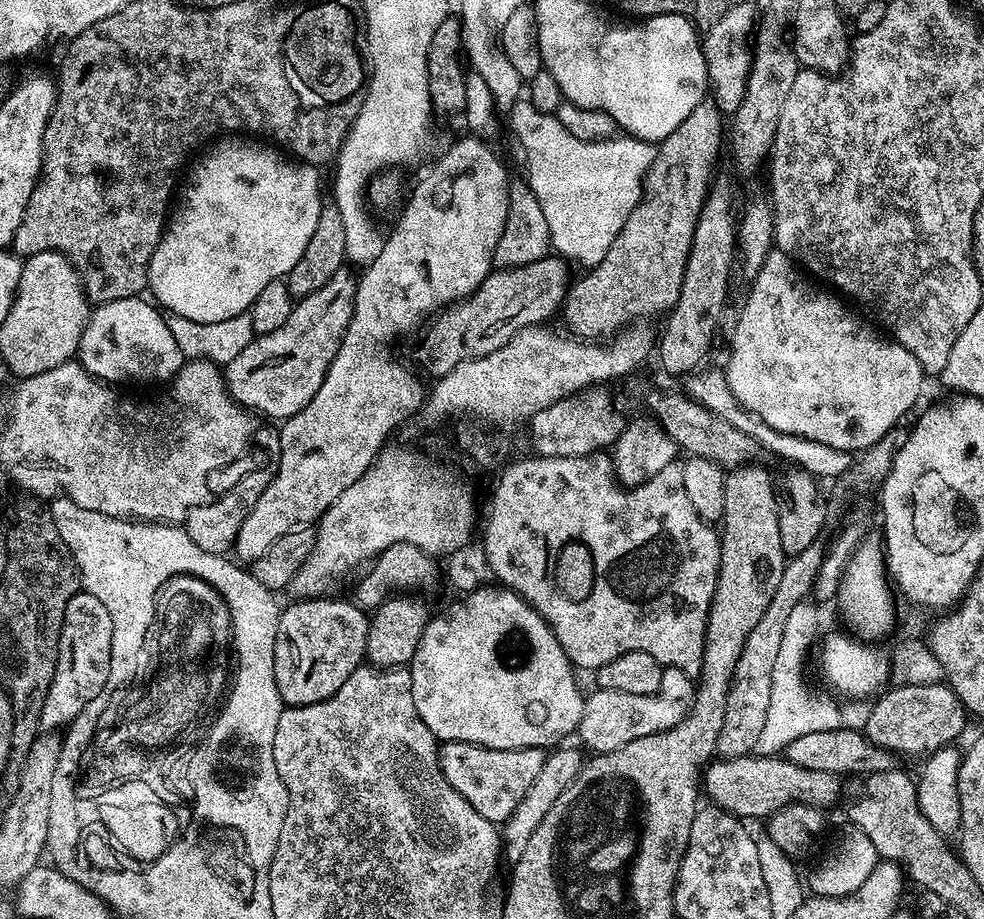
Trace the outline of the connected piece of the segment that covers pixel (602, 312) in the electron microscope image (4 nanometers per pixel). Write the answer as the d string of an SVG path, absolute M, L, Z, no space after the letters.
M705 98L694 106L694 110L690 110L686 122L682 122L682 126L674 130L674 134L659 141L656 157L652 159L648 175L644 177L644 194L640 197L640 204L634 208L630 218L626 218L626 226L622 226L618 238L614 238L610 250L606 250L602 262L587 269L583 273L585 276L577 284L575 281L564 296L562 316L564 314L564 324L573 337L604 342L627 329L633 322L639 321L636 320L639 316L663 317L671 312L682 290L682 278L694 238L694 226L698 226L704 199L708 196L714 179L712 167L715 166L716 155L720 152L720 135L723 137L725 132L725 117L711 99Z

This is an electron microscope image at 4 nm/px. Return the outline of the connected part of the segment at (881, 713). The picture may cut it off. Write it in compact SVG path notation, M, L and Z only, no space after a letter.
M944 682L892 686L881 691L871 704L872 708L867 709L868 717L862 729L864 735L872 744L900 758L927 757L940 748L949 747L964 732L966 713L960 705L960 699Z

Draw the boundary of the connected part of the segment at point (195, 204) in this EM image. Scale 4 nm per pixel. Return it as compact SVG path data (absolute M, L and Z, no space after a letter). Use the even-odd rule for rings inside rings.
M232 134L227 138L220 139L211 145L213 148L209 152L201 151L195 157L195 160L197 159L196 169L189 174L188 181L184 184L184 193L180 196L180 205L177 208L175 205L165 230L160 235L160 241L150 258L150 266L148 267L147 291L152 292L153 297L151 296L151 299L171 315L190 318L190 322L226 322L226 318L234 318L238 314L248 312L252 307L254 298L258 298L258 294L262 294L265 286L270 286L270 282L275 280L284 280L294 264L301 258L303 250L306 249L310 238L314 235L314 226L318 223L318 216L322 207L320 176L316 173L319 172L317 165L297 162L285 155L279 147L268 142L261 142L256 138L245 138L240 134ZM288 172L293 172L296 175L296 212L288 212L287 206L284 205L284 199L288 196L287 190L284 189L284 179L287 178Z

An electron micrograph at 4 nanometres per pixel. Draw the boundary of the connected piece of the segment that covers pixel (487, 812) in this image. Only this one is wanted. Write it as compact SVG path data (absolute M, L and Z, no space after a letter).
M457 740L441 743L438 751L444 780L450 782L450 786L458 790L458 794L462 794L462 798L466 798L466 802L470 802L470 806L482 814L482 818L497 826L503 825L514 814L515 808L541 773L546 757L543 748L498 750Z

